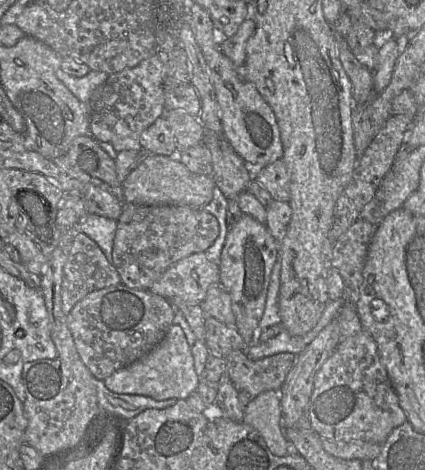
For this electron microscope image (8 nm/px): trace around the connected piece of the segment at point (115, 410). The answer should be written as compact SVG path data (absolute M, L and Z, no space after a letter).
M94 379L100 410L106 411L125 428L125 423L146 409L164 409L174 405L178 399L155 400L135 394L119 394L110 391L103 381Z

